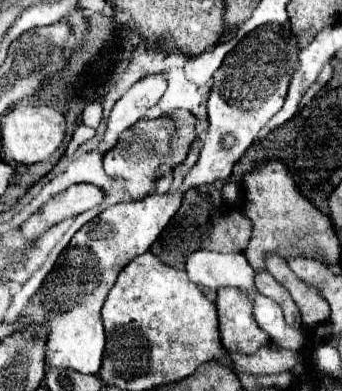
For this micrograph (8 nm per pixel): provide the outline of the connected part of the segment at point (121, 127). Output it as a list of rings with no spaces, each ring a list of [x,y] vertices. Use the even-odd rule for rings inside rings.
[[[148,76],[140,82],[136,82],[114,104],[114,108],[108,116],[106,132],[102,136],[102,146],[104,146],[102,154],[108,152],[110,148],[114,148],[114,144],[118,144],[120,134],[126,132],[128,128],[132,128],[144,116],[144,112],[162,98],[164,90],[166,90],[166,78],[164,76]]]

